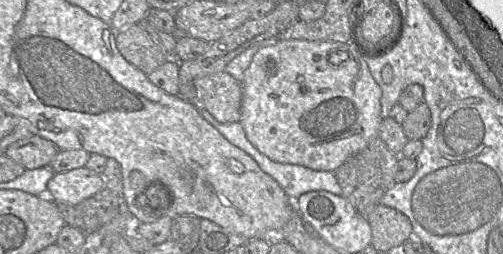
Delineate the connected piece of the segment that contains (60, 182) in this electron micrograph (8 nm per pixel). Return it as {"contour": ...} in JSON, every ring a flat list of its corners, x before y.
{"contour":[[86,167,55,173,47,183,46,195,57,204,78,205,104,188,105,178]]}

